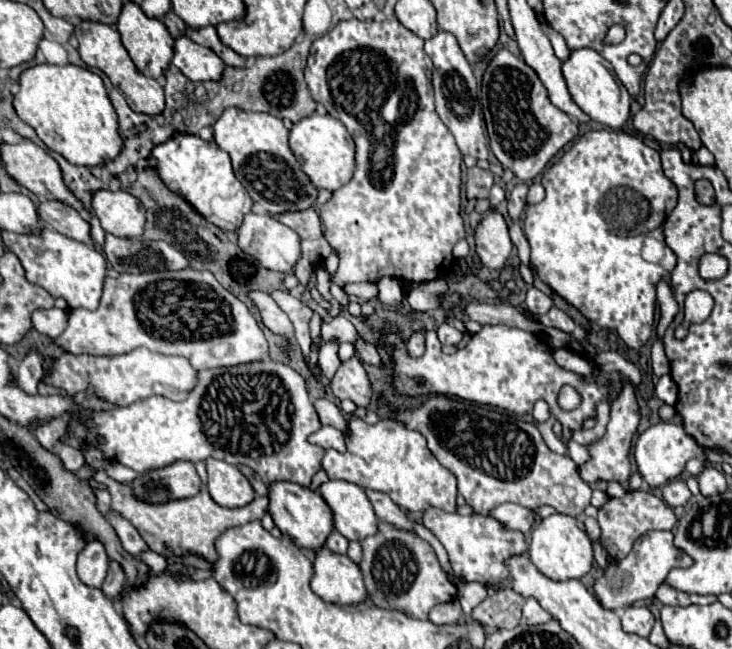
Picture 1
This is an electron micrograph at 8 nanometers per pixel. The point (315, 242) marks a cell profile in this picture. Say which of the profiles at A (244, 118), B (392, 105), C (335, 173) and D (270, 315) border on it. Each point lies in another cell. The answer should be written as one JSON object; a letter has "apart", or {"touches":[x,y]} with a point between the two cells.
{"A":{"touches":[294,210]},"B":{"touches":[323,230]},"C":"apart","D":"apart"}

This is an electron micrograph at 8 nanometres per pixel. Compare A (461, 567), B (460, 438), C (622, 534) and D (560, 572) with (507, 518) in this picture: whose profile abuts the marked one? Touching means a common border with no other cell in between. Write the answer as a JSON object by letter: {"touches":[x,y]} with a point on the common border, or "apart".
{"A":{"touches":[505,527]},"B":{"touches":[512,503]},"C":"apart","D":{"touches":[531,527]}}

